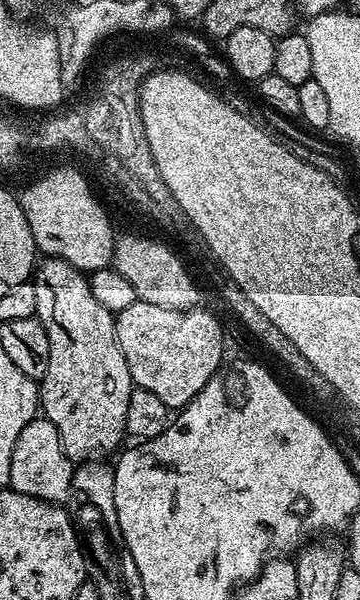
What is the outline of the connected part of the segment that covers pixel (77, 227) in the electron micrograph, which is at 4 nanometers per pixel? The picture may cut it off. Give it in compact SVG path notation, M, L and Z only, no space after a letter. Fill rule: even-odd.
M57 167L54 171L39 176L34 183L26 185L25 192L20 192L19 202L27 217L31 237L42 256L62 259L86 273L98 271L112 264L115 234L113 235L113 227L109 224L109 215L101 208L100 201L93 196L93 191L89 188L89 179L79 168Z

